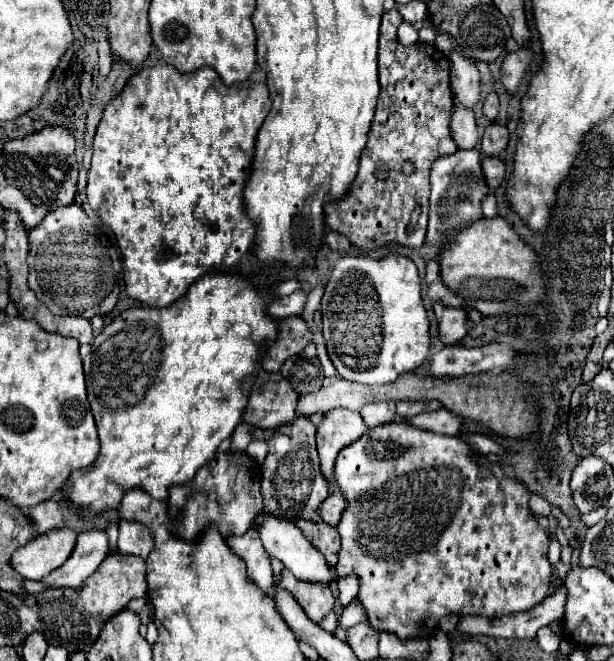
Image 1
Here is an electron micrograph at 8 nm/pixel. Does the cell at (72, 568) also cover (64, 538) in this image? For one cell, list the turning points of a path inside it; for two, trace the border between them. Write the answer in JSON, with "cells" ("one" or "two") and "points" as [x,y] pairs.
{"cells":"two","points":[[42,581],[44,576],[62,566],[72,555],[77,535]]}

